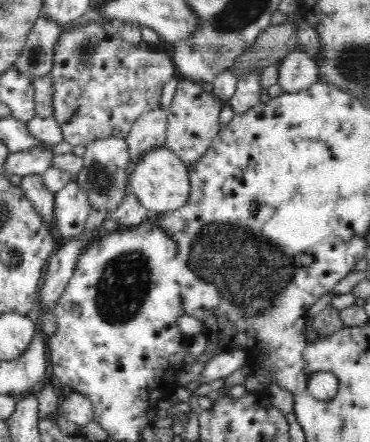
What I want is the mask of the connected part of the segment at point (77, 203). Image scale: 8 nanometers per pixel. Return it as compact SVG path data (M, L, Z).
M75 181L57 192L54 195L54 226L63 237L76 238L84 231L92 211L88 193L78 188Z

